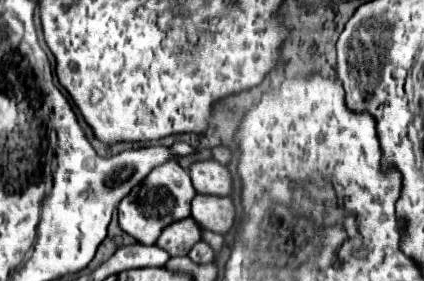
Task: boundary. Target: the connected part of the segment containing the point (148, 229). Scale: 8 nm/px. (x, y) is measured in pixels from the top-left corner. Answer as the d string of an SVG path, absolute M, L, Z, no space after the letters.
M170 160L168 164L154 168L142 180L142 184L132 188L132 192L122 198L118 206L120 228L130 236L134 236L140 244L156 244L158 236L166 226L190 216L192 196L196 196L196 190L190 182L188 172L176 160Z

